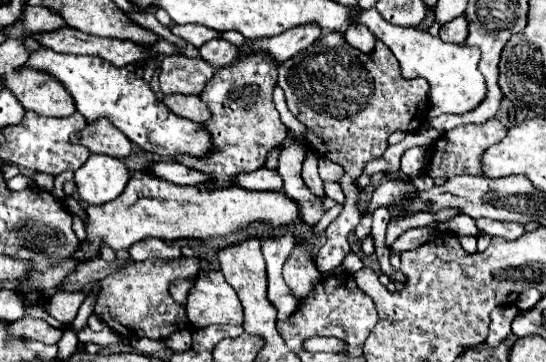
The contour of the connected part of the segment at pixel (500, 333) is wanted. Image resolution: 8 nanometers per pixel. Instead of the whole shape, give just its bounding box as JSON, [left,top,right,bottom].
[486,304,518,346]

